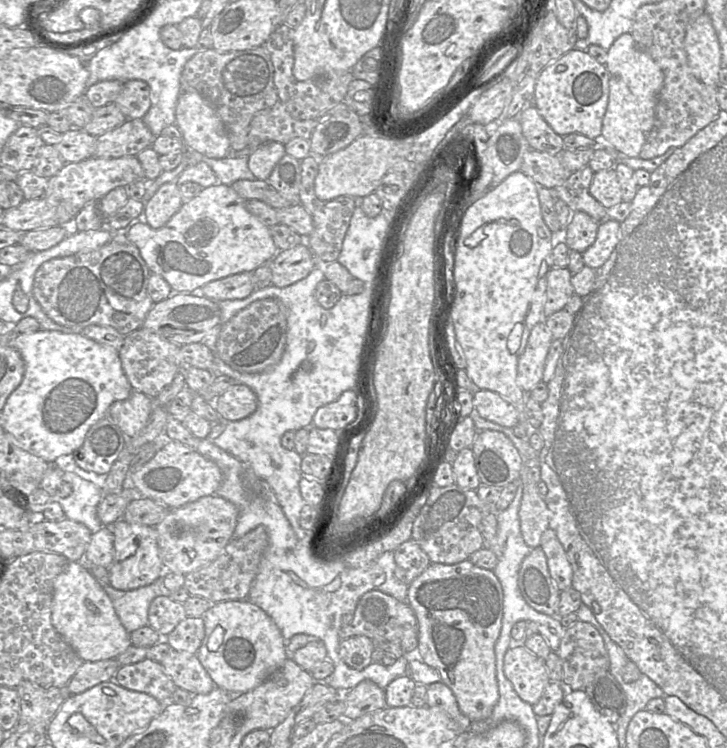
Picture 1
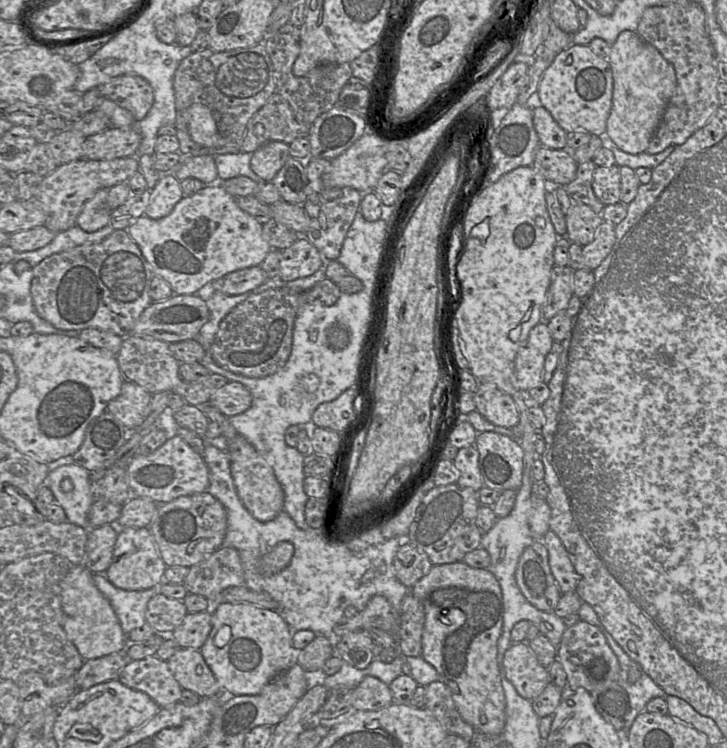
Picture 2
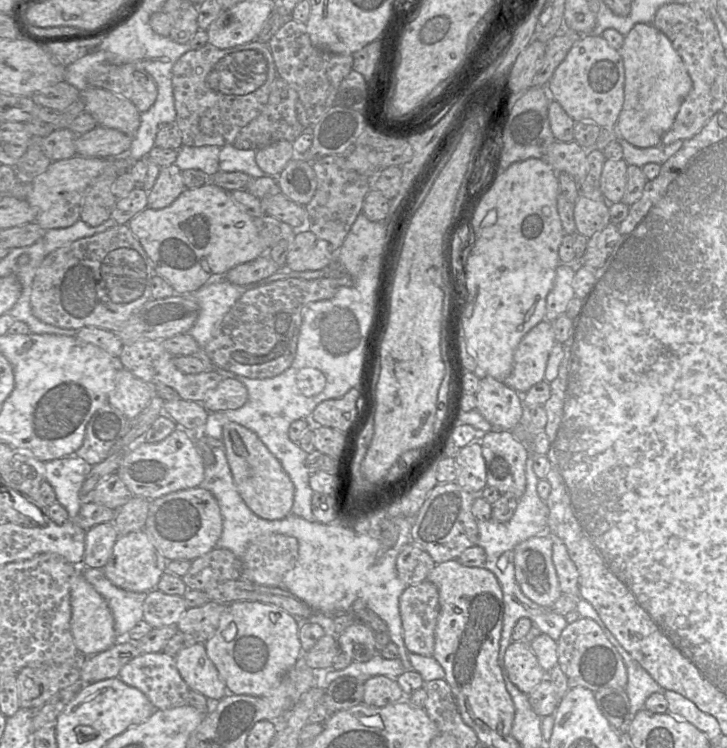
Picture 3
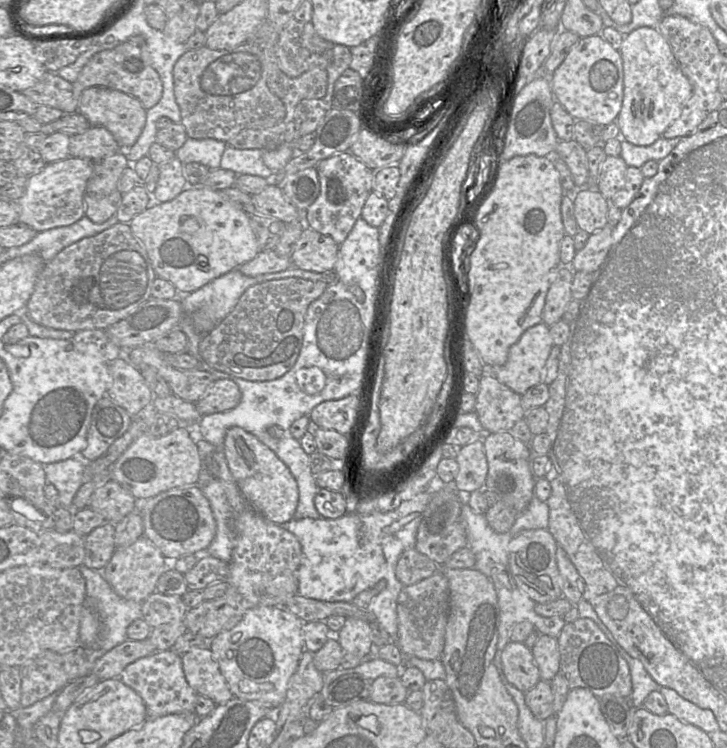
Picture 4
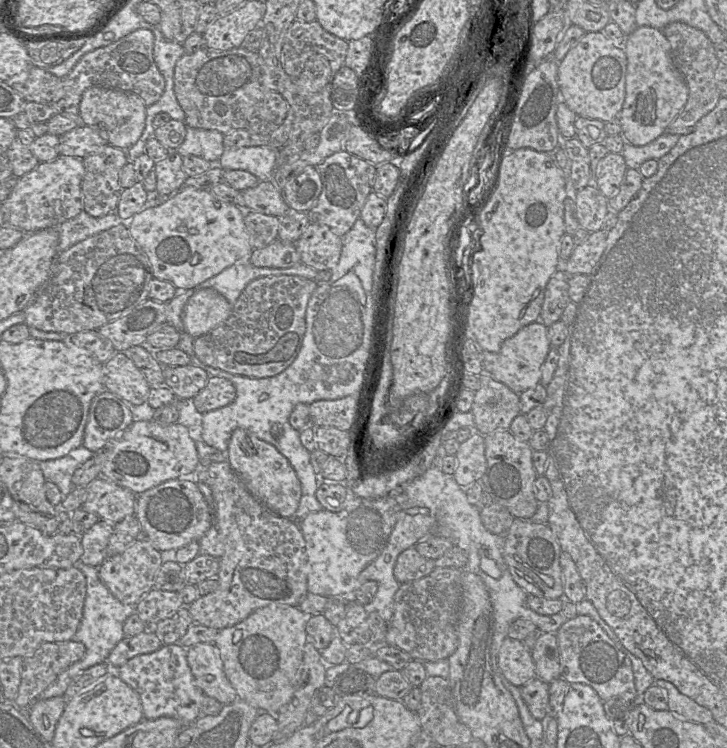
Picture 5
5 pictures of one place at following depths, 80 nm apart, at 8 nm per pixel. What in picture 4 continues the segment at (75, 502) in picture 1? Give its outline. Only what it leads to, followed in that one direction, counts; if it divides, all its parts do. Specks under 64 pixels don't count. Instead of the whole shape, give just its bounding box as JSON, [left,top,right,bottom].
[43,457,85,510]

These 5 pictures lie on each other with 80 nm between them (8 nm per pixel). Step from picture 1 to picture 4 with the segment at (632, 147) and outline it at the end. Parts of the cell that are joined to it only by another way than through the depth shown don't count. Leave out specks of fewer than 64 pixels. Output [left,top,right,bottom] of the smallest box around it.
[616,27,692,146]

